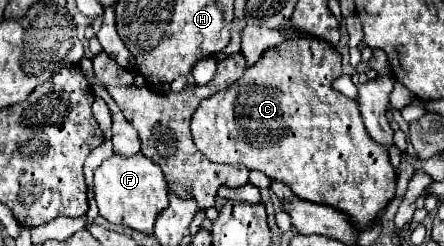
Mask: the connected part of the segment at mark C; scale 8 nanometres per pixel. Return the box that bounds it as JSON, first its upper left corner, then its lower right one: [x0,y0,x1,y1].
[192,24,396,230]

